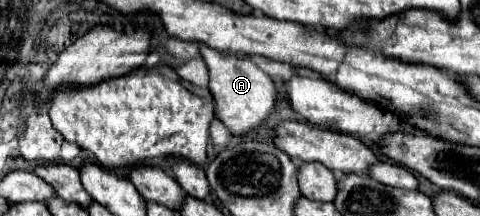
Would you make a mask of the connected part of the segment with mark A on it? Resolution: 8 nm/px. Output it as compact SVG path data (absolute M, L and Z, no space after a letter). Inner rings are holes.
M201 45L201 55L209 69L209 91L215 101L215 115L223 121L223 125L237 137L243 137L253 127L261 125L261 121L275 107L275 85L249 57L235 53L221 53L217 49L209 49Z

